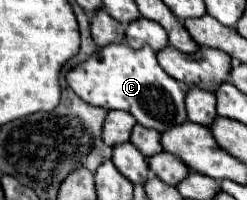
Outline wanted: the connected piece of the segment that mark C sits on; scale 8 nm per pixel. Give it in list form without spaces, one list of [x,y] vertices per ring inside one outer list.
[[[112,43],[106,45],[102,49],[96,49],[86,61],[78,63],[76,67],[72,67],[66,73],[66,81],[70,85],[70,89],[84,99],[86,103],[104,107],[104,109],[122,109],[128,111],[136,117],[136,121],[144,127],[156,129],[158,133],[162,133],[164,129],[178,125],[180,121],[186,119],[186,109],[184,109],[184,85],[176,79],[172,79],[156,61],[156,53],[152,49],[148,49],[148,45],[140,47],[140,49],[132,49],[126,43]]]

